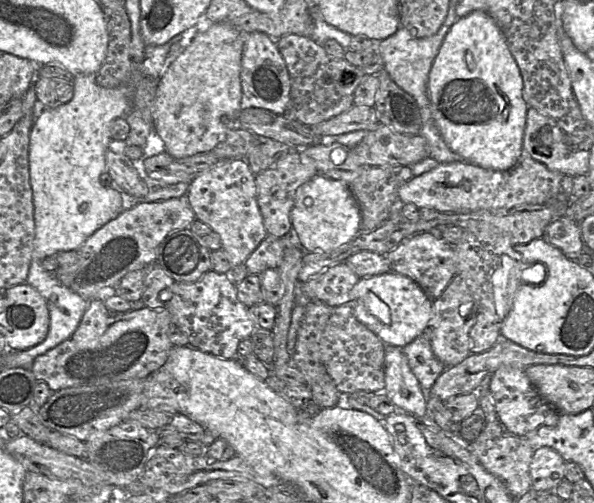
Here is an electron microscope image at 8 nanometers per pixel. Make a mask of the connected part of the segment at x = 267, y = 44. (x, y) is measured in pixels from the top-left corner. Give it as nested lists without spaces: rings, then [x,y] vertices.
[[[257,31],[244,35],[245,43],[241,61],[242,109],[257,107],[276,114],[287,113],[290,104],[291,81],[276,40],[266,33]]]

